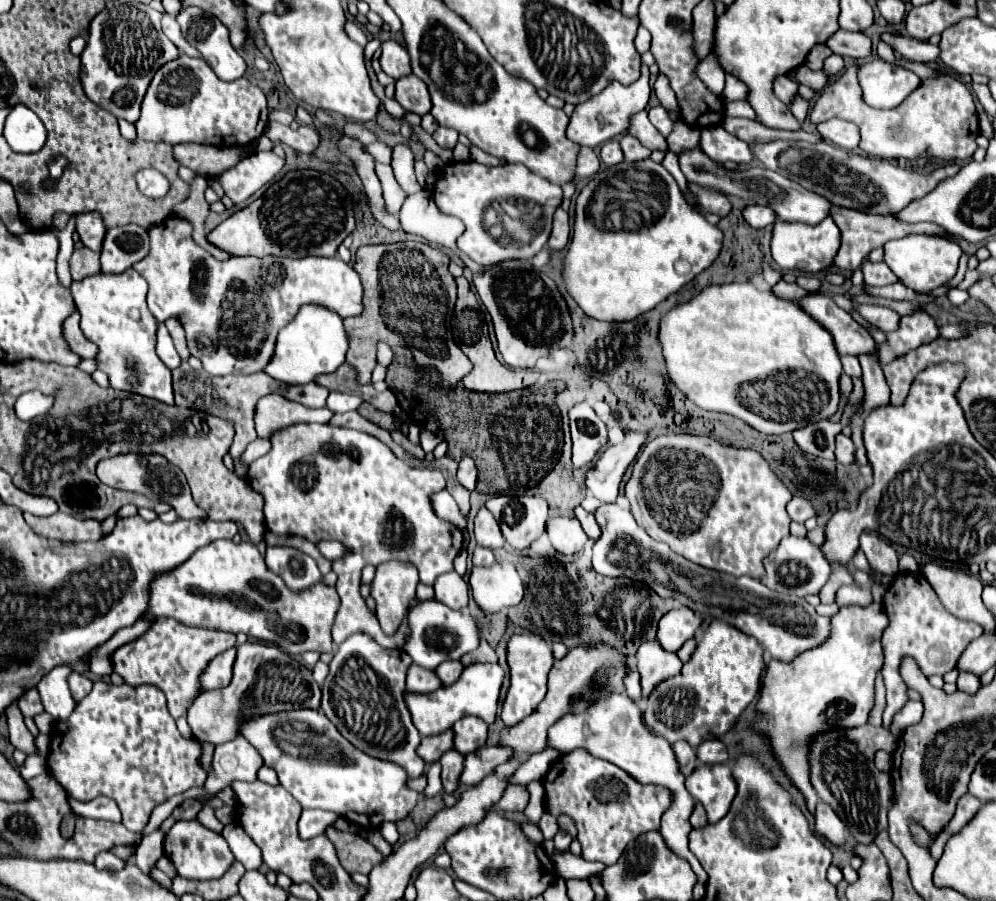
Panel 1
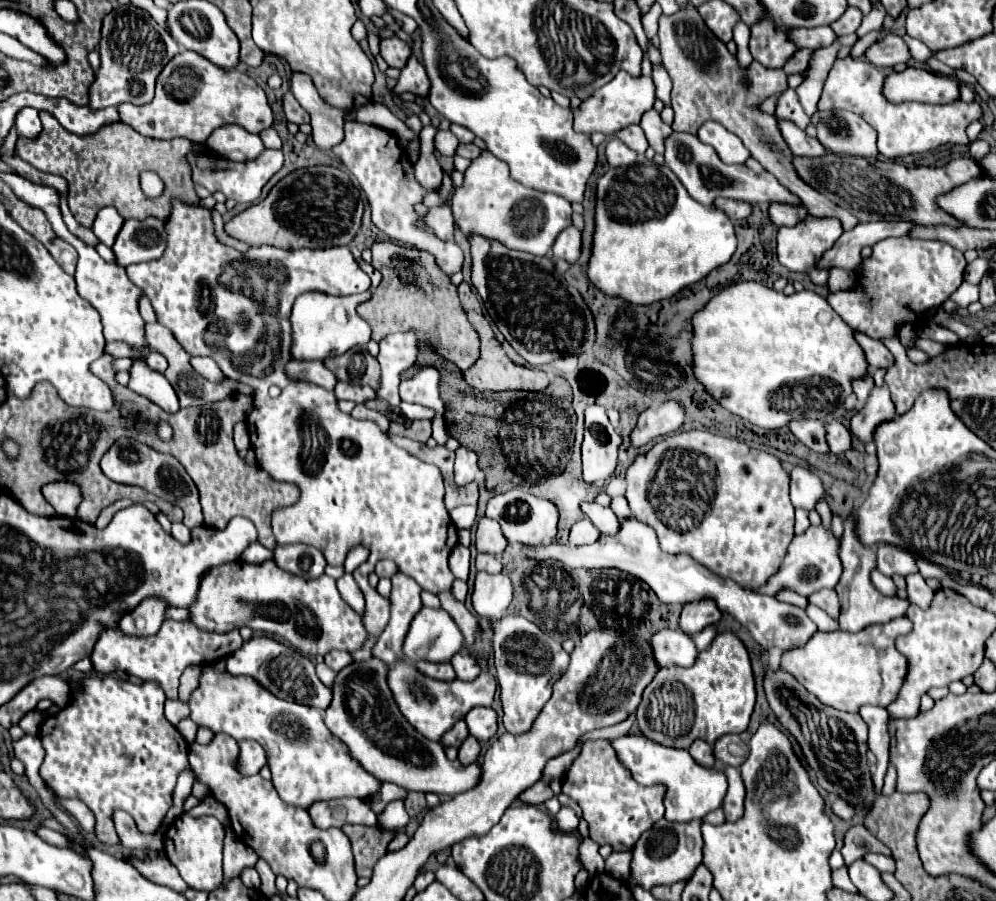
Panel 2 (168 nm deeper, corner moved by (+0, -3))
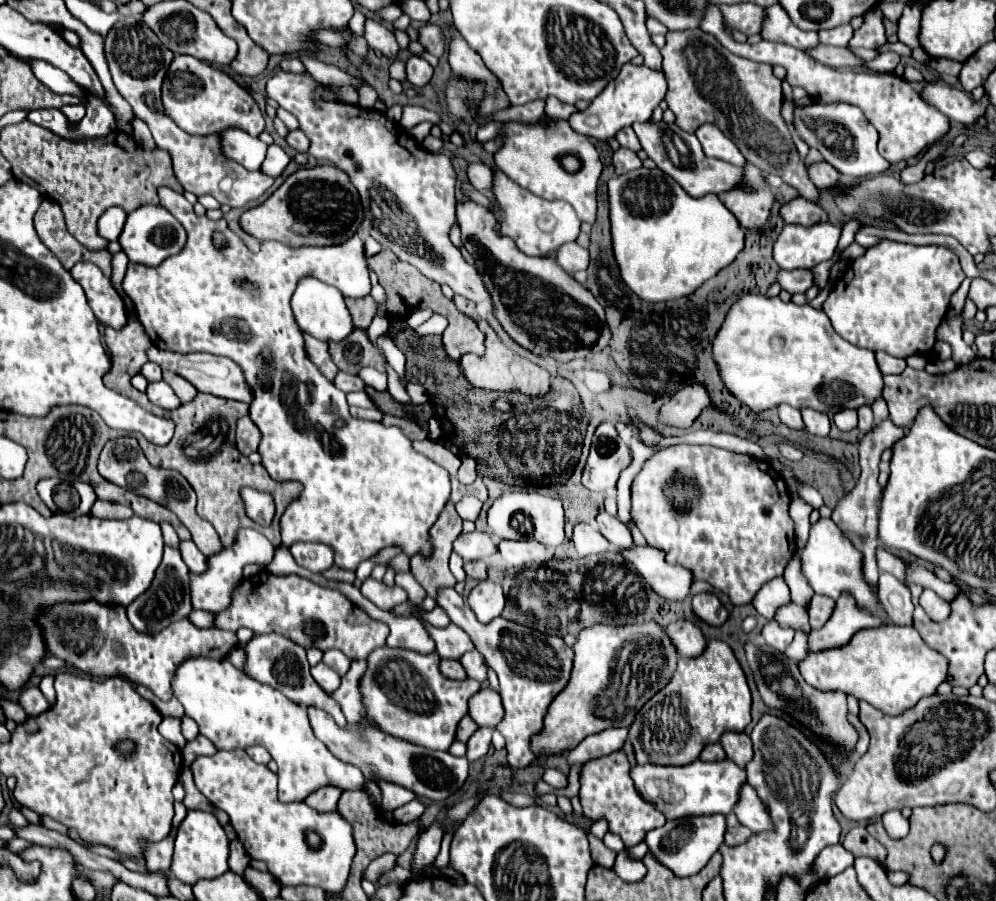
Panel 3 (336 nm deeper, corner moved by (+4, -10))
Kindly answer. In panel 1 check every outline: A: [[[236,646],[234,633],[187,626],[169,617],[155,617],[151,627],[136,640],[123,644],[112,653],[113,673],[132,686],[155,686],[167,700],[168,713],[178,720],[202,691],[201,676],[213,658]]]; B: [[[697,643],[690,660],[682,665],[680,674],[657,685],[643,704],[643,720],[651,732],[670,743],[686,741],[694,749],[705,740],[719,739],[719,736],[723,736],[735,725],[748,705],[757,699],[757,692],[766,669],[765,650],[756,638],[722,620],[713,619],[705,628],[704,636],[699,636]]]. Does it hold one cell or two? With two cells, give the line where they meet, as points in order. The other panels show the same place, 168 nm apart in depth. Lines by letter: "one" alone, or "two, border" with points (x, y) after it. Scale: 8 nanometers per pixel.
A: one
B: one

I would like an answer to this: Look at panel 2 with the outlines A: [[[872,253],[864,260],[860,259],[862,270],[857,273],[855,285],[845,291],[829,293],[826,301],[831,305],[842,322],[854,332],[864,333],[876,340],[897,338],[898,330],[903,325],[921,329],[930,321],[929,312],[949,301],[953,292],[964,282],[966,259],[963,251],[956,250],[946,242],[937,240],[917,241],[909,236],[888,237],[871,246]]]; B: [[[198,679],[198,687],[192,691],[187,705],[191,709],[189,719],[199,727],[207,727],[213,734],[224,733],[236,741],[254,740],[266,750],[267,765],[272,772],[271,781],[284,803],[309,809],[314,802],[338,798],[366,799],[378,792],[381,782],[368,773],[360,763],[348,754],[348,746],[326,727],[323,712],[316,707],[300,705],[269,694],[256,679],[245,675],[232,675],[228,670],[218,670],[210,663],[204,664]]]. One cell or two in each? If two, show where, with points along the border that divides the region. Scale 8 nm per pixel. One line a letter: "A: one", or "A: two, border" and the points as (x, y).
A: one
B: one

